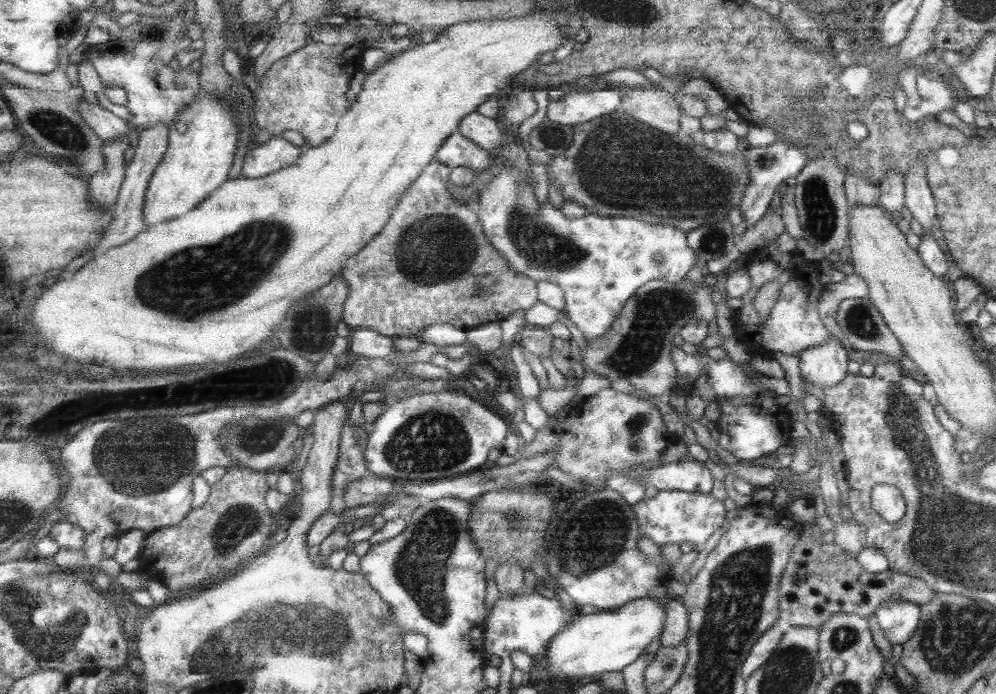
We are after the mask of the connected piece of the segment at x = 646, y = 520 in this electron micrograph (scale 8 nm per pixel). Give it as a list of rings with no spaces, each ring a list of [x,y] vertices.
[[[682,490],[658,491],[654,497],[645,498],[632,507],[640,521],[641,539],[647,537],[661,548],[683,543],[702,548],[731,517],[721,499],[710,494]]]

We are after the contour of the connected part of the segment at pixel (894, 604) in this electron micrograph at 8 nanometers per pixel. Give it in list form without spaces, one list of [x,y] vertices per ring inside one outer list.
[[[887,599],[872,614],[890,644],[903,644],[917,628],[920,605],[903,599]]]

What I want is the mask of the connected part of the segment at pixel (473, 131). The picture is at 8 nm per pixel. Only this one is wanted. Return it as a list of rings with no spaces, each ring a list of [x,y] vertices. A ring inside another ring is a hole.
[[[480,112],[468,114],[461,122],[458,132],[488,151],[496,152],[501,148],[503,132],[496,118],[485,116]]]

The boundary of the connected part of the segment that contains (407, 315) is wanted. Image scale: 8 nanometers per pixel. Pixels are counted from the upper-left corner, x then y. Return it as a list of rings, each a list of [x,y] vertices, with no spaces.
[[[439,160],[431,161],[405,190],[382,232],[346,262],[341,275],[349,285],[350,297],[345,301],[343,322],[351,331],[368,328],[392,337],[422,334],[432,324],[452,324],[459,330],[473,330],[487,322],[500,323],[516,310],[529,310],[539,301],[538,282],[512,269],[484,233],[476,211],[453,198],[447,184],[451,174],[451,166]]]

